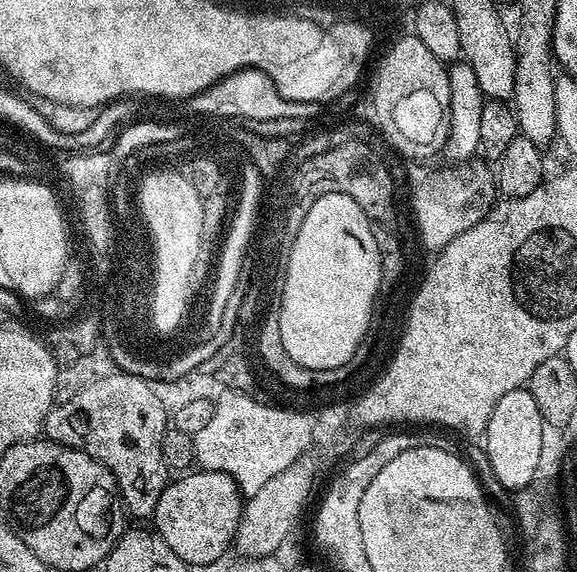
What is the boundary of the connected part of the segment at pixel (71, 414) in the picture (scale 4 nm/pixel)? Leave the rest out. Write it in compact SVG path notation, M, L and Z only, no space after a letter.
M114 372L102 373L90 384L85 391L79 392L75 400L67 400L62 406L54 405L45 418L43 434L50 442L57 442L60 446L70 446L76 450L87 452L99 464L103 464L115 476L117 494L125 501L125 506L137 518L152 519L155 504L159 504L159 496L163 496L165 487L171 478L171 471L163 460L163 436L167 429L167 410L157 395L158 388L152 381L137 375Z

